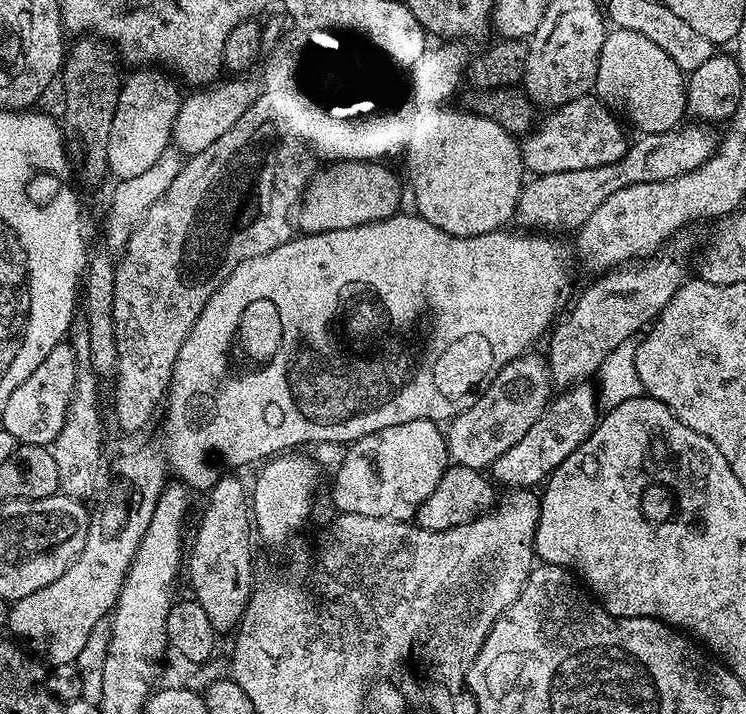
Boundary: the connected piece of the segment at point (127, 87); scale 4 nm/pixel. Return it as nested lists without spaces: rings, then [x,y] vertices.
[[[136,70],[133,72],[136,73],[129,80],[125,79],[123,81],[120,97],[118,98],[118,106],[114,110],[114,126],[110,126],[108,167],[111,175],[116,180],[134,178],[138,174],[150,170],[150,166],[154,166],[154,162],[158,162],[158,158],[162,158],[162,154],[169,151],[172,144],[172,127],[176,121],[176,115],[180,109],[182,99],[182,92],[176,89],[177,81],[167,71]]]

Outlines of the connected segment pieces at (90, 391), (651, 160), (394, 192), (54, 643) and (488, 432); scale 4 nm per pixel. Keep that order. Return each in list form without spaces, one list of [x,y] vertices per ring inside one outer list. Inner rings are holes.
[[[84,318],[72,321],[68,327],[66,340],[72,345],[76,359],[74,394],[70,394],[70,406],[66,408],[66,422],[50,447],[54,454],[54,462],[58,462],[60,492],[84,502],[87,501],[87,496],[95,497],[102,488],[100,467],[104,464],[104,436],[100,433],[100,388],[96,385],[98,377],[91,366],[90,330]]]
[[[704,122],[685,123],[668,132],[641,135],[641,140],[629,143],[625,156],[612,165],[595,166],[586,170],[533,175],[523,185],[515,215],[528,230],[576,230],[584,224],[590,214],[605,202],[606,198],[622,187],[640,182],[664,182],[698,170],[716,152],[718,132]],[[685,127],[685,128],[684,128]],[[532,180],[532,181],[531,181]]]
[[[341,161],[328,170],[321,169],[304,193],[298,210],[298,226],[303,233],[329,232],[384,220],[399,213],[402,184],[399,178],[380,162]]]
[[[132,452],[129,456],[118,457],[112,464],[112,477],[109,480],[107,477],[106,487],[99,497],[100,505],[97,506],[96,512],[94,508],[91,513],[86,546],[82,546],[82,554],[78,554],[70,570],[62,574],[62,578],[54,578],[50,586],[42,586],[42,590],[34,590],[34,594],[26,594],[26,598],[15,601],[9,607],[8,632],[49,665],[75,662],[78,654],[82,654],[82,646],[86,646],[86,638],[90,638],[93,630],[115,609],[116,599],[120,597],[120,591],[134,562],[138,546],[146,534],[146,526],[150,526],[150,518],[154,518],[156,503],[165,487],[162,457],[155,456],[152,452]]]
[[[525,354],[502,366],[500,373],[481,391],[474,406],[452,417],[446,428],[448,454],[452,464],[465,464],[477,470],[487,469],[499,456],[506,454],[506,450],[510,450],[510,446],[514,446],[514,442],[518,442],[518,438],[522,438],[522,434],[526,434],[526,430],[530,430],[534,422],[538,422],[538,418],[553,399],[554,385],[548,372],[547,359],[543,355],[532,355]]]

